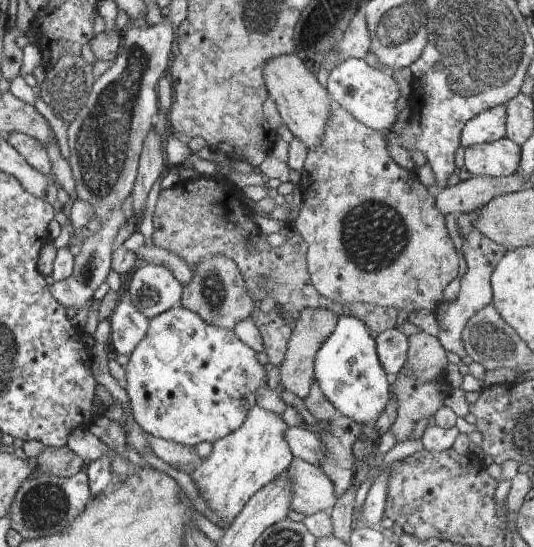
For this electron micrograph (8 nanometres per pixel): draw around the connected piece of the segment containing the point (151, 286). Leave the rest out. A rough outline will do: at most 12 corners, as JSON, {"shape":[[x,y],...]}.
{"shape":[[163,264],[132,274],[124,292],[152,319],[179,306],[183,286]]}

